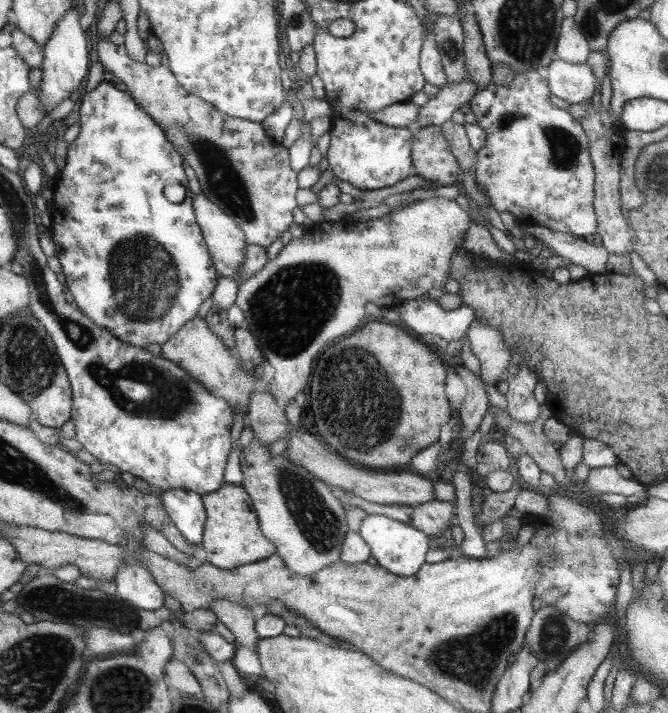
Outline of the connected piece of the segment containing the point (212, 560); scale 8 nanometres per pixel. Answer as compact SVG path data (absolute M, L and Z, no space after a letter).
M225 483L225 486L200 497L207 511L201 546L209 564L221 569L236 569L249 563L263 561L276 552L276 547L269 543L260 528L257 528L256 513L249 508L250 495L244 488L239 488L239 484Z

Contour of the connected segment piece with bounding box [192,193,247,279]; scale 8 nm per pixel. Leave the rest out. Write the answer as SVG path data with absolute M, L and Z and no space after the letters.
M204 194L193 196L192 207L196 209L196 222L204 233L204 241L212 253L212 263L216 266L217 272L223 277L235 279L246 255L247 239L243 231L229 214L217 207Z

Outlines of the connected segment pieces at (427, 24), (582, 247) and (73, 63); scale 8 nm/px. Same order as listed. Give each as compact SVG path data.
M425 11L422 16L425 38L420 55L420 68L427 83L443 88L447 82L447 75L443 70L443 64L440 63L440 52L436 46L434 33L434 22L439 15L439 13L433 14L431 11Z
M533 224L527 225L527 234L544 241L547 248L561 256L565 263L582 266L588 275L606 272L604 266L608 252L603 245L595 246L589 239Z
M74 8L67 10L60 20L56 22L53 34L43 44L43 63L41 63L42 79L40 90L35 90L36 96L39 94L41 110L44 115L51 114L53 107L76 89L81 89L88 74L90 65L87 58L87 38L79 25L79 11Z

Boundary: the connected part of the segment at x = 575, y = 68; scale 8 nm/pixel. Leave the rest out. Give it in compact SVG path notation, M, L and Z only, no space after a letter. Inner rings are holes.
M555 58L543 72L553 96L568 104L582 104L595 94L597 77L586 63L571 64Z

